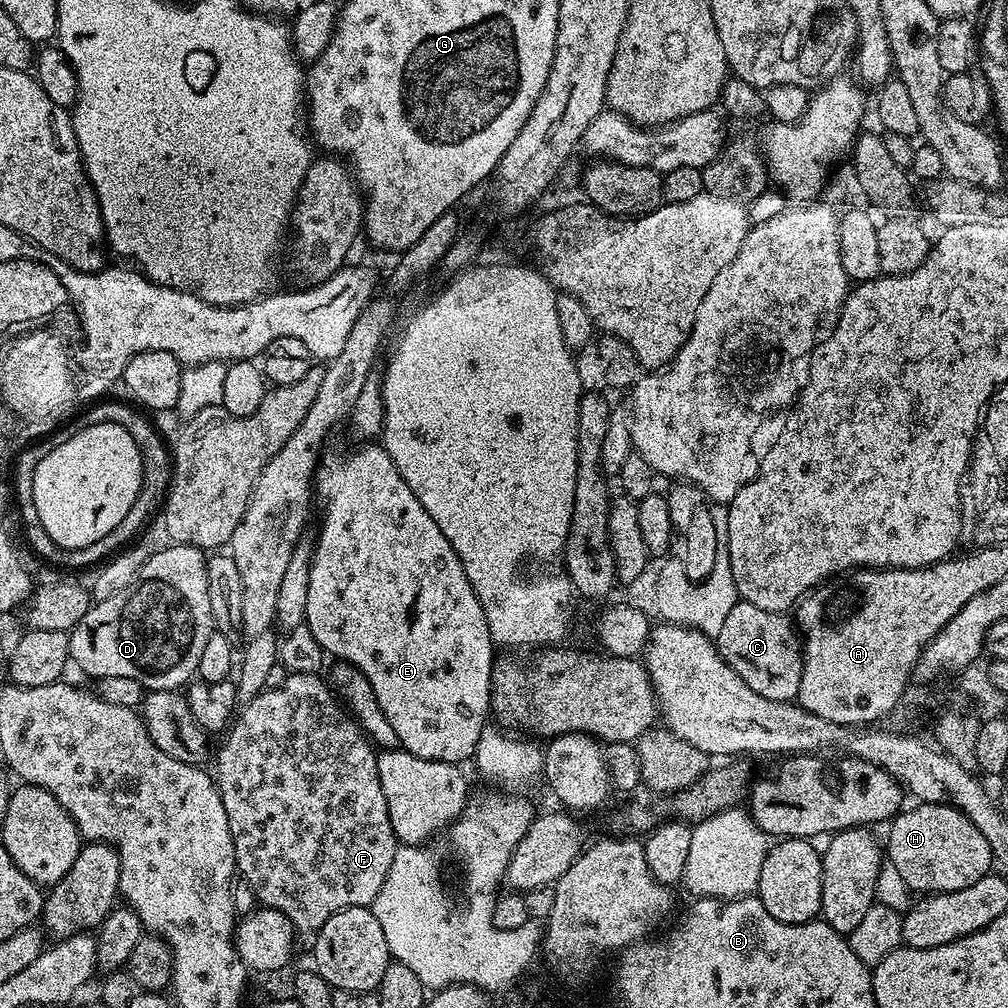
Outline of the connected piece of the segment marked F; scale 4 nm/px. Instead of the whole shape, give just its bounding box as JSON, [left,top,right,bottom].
[214,673,398,933]

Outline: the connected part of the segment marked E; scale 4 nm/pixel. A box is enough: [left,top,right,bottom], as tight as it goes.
[304,442,494,765]

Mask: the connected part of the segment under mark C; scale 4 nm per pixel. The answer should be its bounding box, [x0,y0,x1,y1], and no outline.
[714,599,804,700]

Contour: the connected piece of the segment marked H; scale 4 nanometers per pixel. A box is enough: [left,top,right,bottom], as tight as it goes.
[884,802,994,894]

